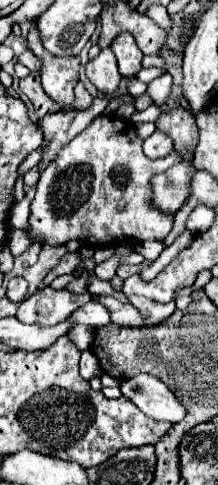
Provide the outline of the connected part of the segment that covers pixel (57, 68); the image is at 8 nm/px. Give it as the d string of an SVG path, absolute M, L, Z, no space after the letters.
M36 18L32 20L32 28L28 34L30 50L42 62L42 88L44 92L58 104L70 106L74 102L74 86L78 84L80 58L78 56L54 56L42 46L42 38L38 38Z

